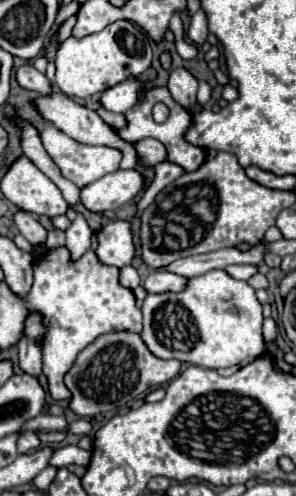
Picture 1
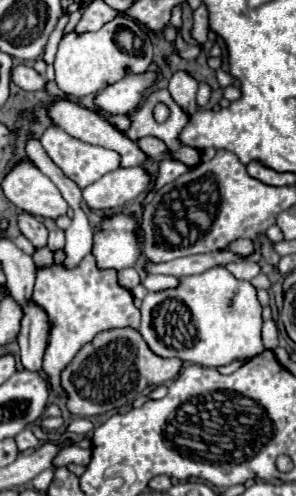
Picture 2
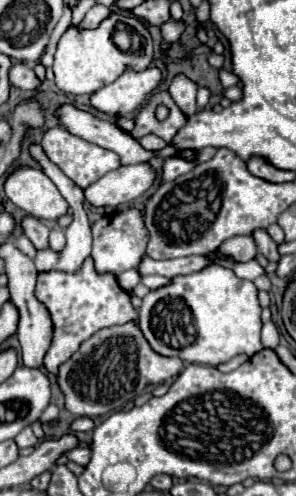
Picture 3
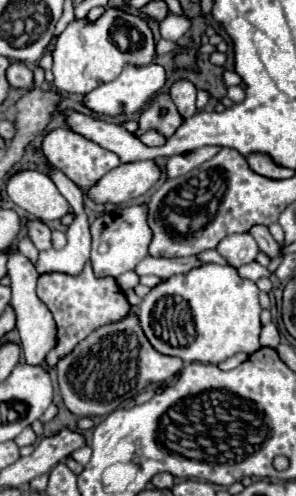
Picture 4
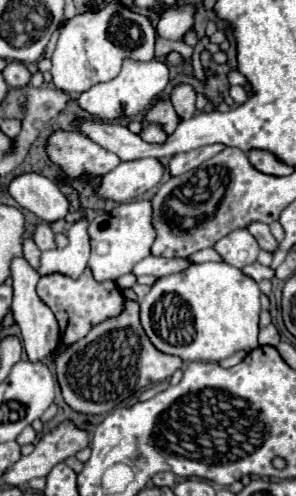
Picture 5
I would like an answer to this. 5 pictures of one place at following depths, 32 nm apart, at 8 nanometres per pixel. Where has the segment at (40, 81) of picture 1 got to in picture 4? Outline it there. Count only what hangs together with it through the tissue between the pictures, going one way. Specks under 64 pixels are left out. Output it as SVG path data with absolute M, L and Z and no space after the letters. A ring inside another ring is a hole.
M12 62L10 68L6 70L6 78L8 78L10 86L14 86L14 88L24 88L24 90L34 88L34 74L22 62Z

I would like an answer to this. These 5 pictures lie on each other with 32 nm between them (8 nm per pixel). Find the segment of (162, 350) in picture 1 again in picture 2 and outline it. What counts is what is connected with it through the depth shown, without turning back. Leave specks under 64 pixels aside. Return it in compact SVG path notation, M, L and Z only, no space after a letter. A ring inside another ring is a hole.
M210 268L208 272L182 278L176 290L146 294L142 306L142 326L148 348L156 356L180 358L182 362L220 368L234 360L250 360L264 352L262 344L262 306L256 298L256 288L250 282L236 280L226 268ZM186 308L190 324L186 326Z

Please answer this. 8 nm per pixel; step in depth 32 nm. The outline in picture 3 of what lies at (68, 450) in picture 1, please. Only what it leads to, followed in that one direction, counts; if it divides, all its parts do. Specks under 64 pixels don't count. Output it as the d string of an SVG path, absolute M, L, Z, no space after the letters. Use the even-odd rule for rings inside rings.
M72 448L72 452L64 452L64 456L60 456L60 460L56 460L56 464L68 464L68 462L76 462L86 466L90 460L90 448Z

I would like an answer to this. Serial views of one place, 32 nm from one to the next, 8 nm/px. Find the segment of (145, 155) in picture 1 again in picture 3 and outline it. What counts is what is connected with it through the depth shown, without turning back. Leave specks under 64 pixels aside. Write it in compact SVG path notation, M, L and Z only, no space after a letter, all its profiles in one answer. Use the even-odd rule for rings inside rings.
M148 134L148 136L142 136L142 138L138 140L138 142L142 144L142 148L148 148L150 152L158 152L158 150L162 150L162 148L166 146L166 142L164 142L162 138L154 136L154 134Z

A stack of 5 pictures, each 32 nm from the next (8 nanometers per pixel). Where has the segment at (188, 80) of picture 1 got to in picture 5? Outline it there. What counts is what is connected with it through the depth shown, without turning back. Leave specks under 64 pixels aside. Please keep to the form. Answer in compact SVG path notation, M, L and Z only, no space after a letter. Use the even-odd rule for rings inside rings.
M178 84L174 86L172 94L170 94L170 100L176 108L176 114L186 120L186 118L192 118L194 112L196 112L196 92L190 84Z

